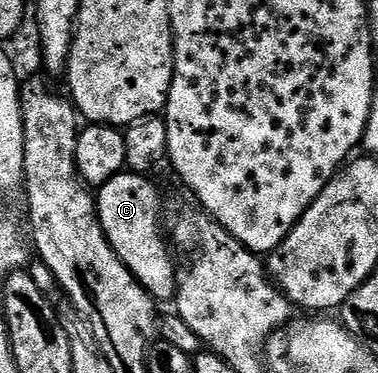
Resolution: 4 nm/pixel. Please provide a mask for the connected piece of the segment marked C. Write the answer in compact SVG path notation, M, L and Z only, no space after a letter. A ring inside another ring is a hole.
M123 172L97 187L98 219L108 244L155 300L173 299L176 294L176 265L162 239L162 198L149 177Z

